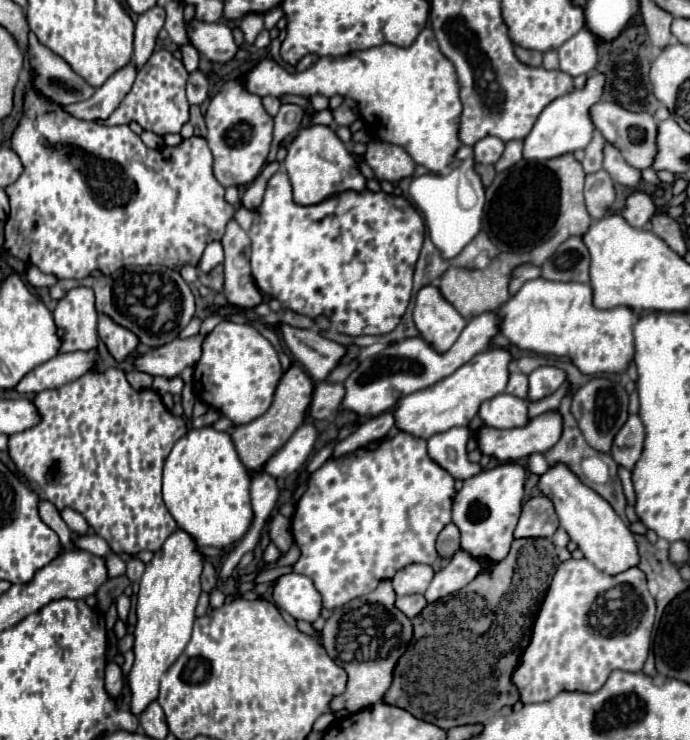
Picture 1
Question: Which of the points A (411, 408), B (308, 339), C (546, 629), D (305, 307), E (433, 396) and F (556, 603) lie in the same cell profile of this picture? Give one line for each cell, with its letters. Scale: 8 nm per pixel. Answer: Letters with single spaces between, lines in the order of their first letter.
A E
B
C F
D

